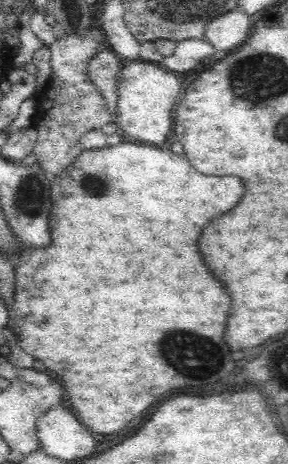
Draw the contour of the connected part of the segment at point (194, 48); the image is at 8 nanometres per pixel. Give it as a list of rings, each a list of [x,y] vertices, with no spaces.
[[[206,38],[180,40],[170,56],[164,57],[162,67],[167,71],[191,72],[203,60],[215,56],[216,49]]]

